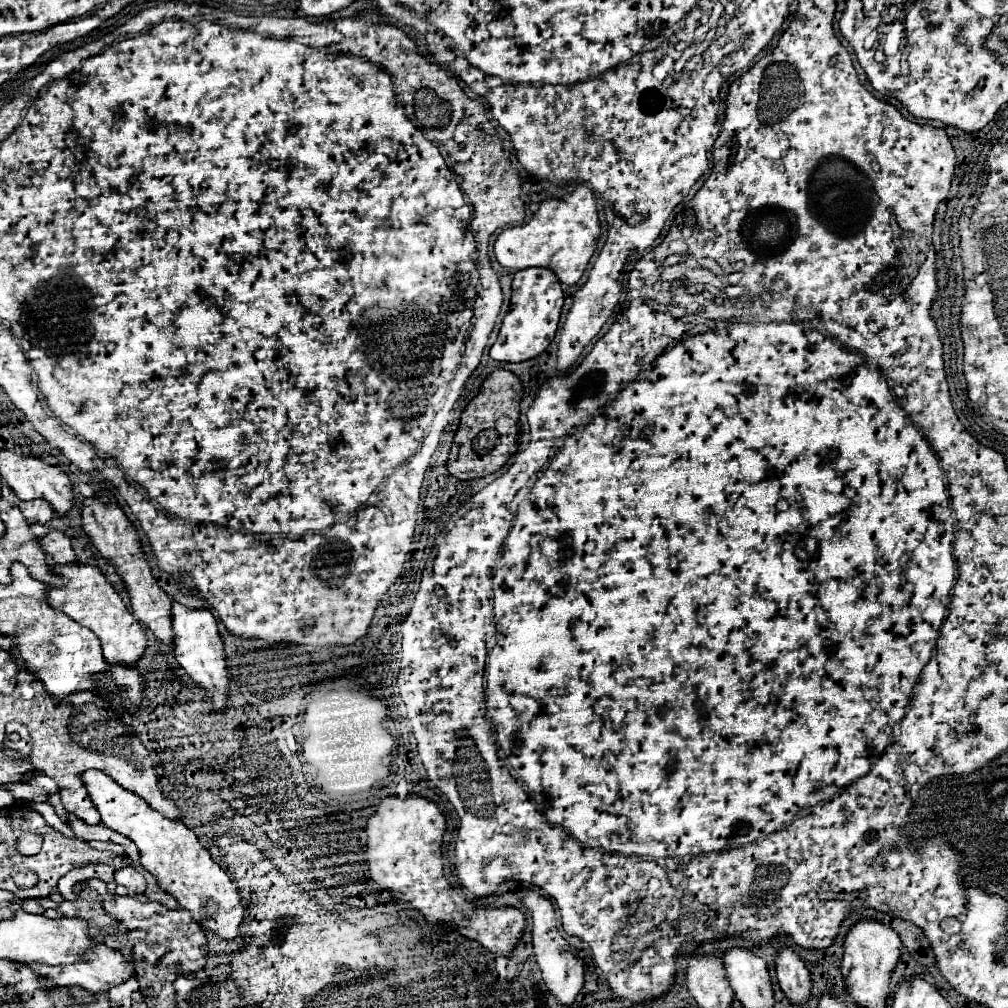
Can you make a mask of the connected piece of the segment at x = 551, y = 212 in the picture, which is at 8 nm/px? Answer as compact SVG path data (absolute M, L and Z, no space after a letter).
M577 186L571 194L567 194L565 198L551 198L541 202L537 214L523 226L515 226L515 228L507 228L503 230L497 240L495 240L495 258L501 266L511 268L511 270L525 270L525 268L549 268L555 272L555 276L559 278L561 284L577 284L589 264L589 258L593 256L595 248L597 248L597 240L601 234L601 226L599 226L599 214L597 214L597 206L595 206L595 196L587 186Z

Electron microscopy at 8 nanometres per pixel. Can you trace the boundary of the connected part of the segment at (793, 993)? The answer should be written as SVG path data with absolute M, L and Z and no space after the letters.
M783 948L777 956L777 980L791 1004L803 1006L811 1000L811 974L789 948Z

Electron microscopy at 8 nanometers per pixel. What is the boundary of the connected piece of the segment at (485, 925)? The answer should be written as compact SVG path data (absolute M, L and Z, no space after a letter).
M517 908L473 910L471 930L461 930L467 938L477 940L495 956L511 956L525 930L525 914Z

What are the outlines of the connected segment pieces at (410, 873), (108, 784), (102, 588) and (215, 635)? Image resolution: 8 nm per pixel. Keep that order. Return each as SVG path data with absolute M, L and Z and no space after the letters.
M397 796L383 798L377 812L367 820L367 864L373 882L377 882L381 890L389 890L393 898L411 902L413 908L423 912L429 924L431 914L425 914L427 898L437 896L439 890L451 888L441 864L445 830L445 818L439 808L421 796L409 796L407 800Z
M89 770L81 776L85 786L89 788L91 800L101 814L101 822L131 838L141 854L141 864L147 872L153 874L159 888L171 894L179 906L195 916L195 922L205 930L215 934L221 940L233 940L239 934L239 924L243 920L243 906L237 894L237 886L229 876L211 860L209 852L199 844L193 830L189 830L183 822L173 822L155 812L143 798L123 790L113 778L103 772Z
M61 564L51 568L53 574L67 578L65 586L47 586L47 604L75 622L87 626L97 634L103 646L103 658L107 664L123 664L133 666L139 656L145 652L147 638L141 628L141 624L133 618L131 610L123 606L121 596L113 590L113 586L105 580L99 568L95 566L83 566L83 564Z
M173 602L173 632L179 666L199 688L205 690L205 696L213 702L213 712L225 712L229 708L229 672L215 616L209 610L189 610L183 604Z

